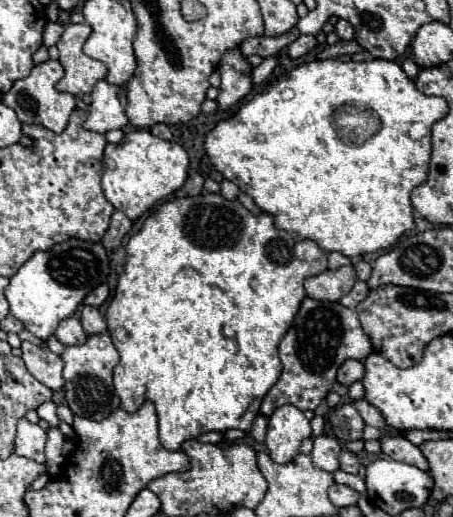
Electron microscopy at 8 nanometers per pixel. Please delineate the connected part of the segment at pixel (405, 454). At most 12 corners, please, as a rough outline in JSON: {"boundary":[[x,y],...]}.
{"boundary":[[404,436],[380,440],[392,460],[428,470],[428,460]]}

